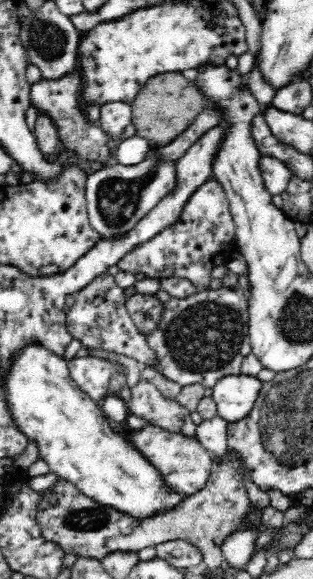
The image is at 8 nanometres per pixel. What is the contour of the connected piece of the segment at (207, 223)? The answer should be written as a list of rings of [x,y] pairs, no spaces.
[[[212,173],[195,188],[179,210],[177,219],[169,225],[154,238],[127,250],[117,262],[120,271],[134,274],[143,272],[152,278],[184,277],[203,289],[209,288],[210,270],[226,262],[232,247],[231,242],[236,238],[228,195],[216,173]]]

